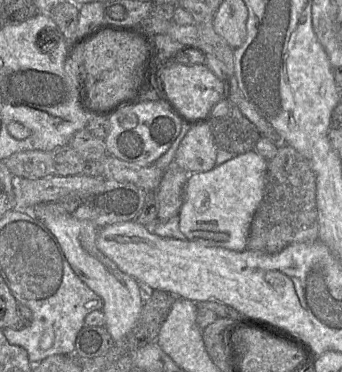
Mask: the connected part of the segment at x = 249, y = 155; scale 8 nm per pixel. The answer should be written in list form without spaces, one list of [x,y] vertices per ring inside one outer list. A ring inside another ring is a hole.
[[[251,151],[237,155],[210,171],[190,174],[178,212],[179,229],[186,239],[204,246],[237,252],[245,250],[253,216],[264,194],[267,162]]]

